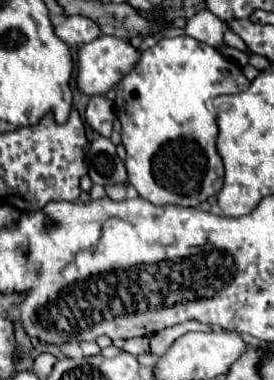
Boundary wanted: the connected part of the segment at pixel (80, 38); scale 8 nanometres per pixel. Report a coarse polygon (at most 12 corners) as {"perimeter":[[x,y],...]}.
{"perimeter":[[68,16],[54,32],[68,46],[100,36],[100,28],[84,16]]}

